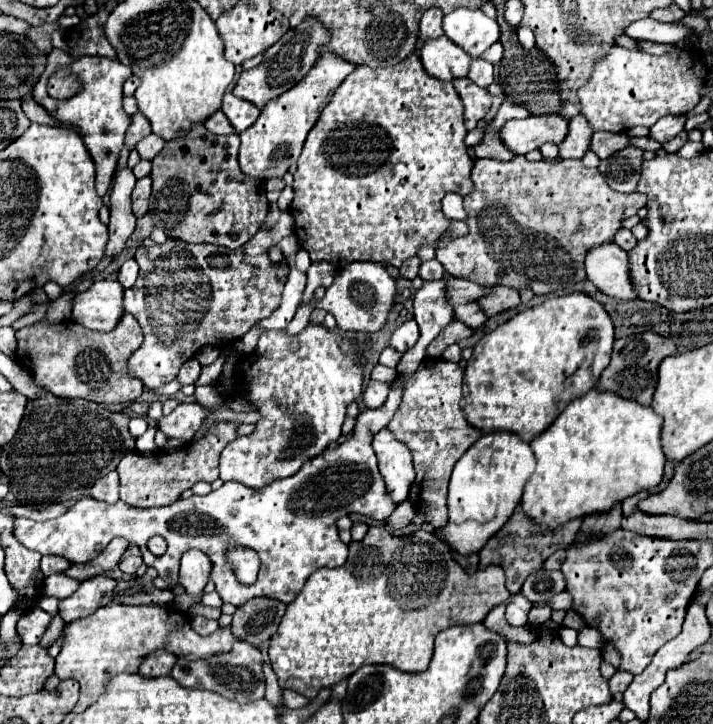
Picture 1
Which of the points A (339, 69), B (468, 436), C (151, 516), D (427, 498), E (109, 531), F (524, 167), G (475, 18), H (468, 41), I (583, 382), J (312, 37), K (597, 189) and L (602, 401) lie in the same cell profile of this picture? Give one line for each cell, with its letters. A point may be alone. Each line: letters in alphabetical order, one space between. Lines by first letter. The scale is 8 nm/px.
A
B D
C E
F K
G H
I
J
L

